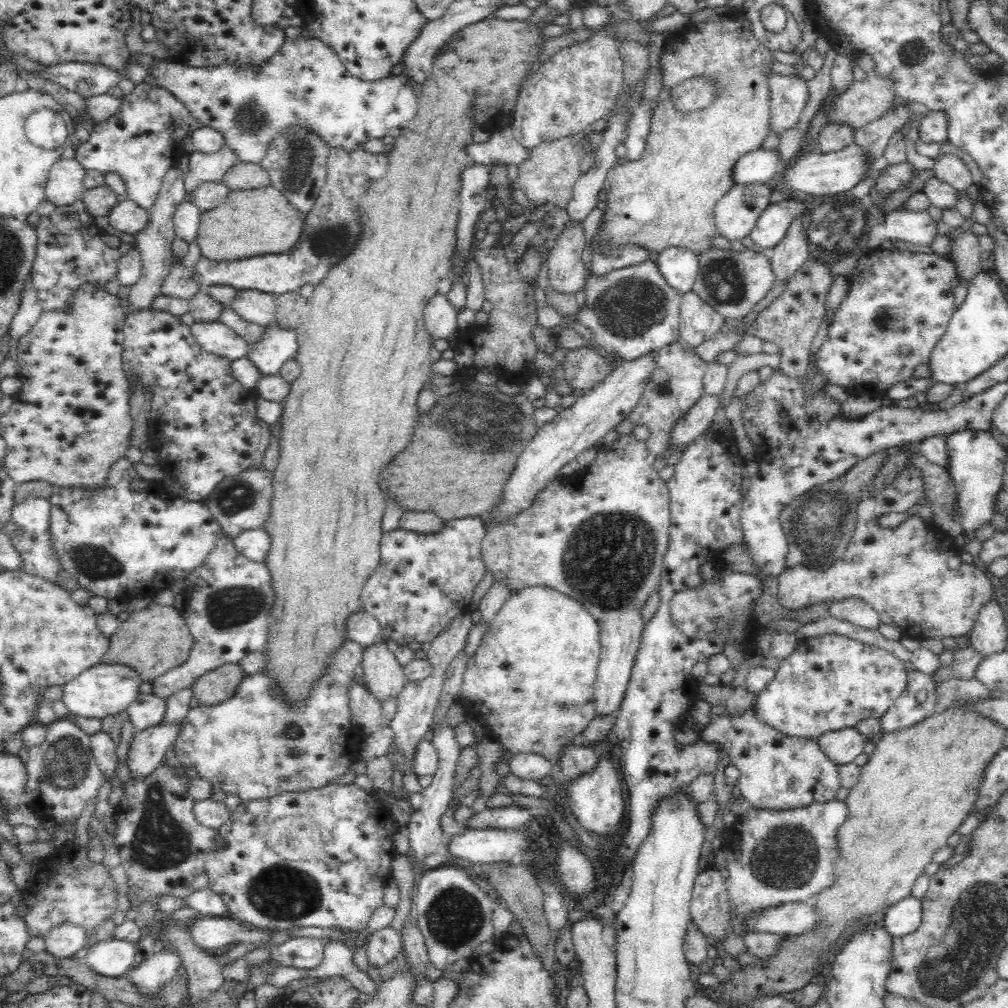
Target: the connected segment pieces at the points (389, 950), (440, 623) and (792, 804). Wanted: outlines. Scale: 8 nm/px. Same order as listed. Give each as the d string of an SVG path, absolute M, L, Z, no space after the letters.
M391 926L378 929L370 936L366 950L369 964L379 968L403 952L401 934Z
M474 515L469 517L462 517L460 519L452 519L444 521L444 526L438 531L433 533L414 532L403 528L395 528L394 530L383 531L381 534L381 564L375 574L372 574L366 582L365 588L362 588L361 593L361 609L379 623L381 627L382 637L386 636L394 642L402 646L417 646L421 643L430 643L440 632L444 631L449 625L457 618L458 614L469 610L470 604L478 588L479 584L485 577L488 576L487 567L482 555L482 542L485 537L485 524L483 523L481 515Z
M749 709L740 716L711 714L710 721L705 724L699 734L704 740L720 743L728 749L730 763L740 769L741 775L737 780L740 796L744 796L752 807L778 810L805 807L810 803L823 803L832 800L835 792L840 788L837 764L828 760L828 757L816 744L815 739L786 736L759 720L753 709Z

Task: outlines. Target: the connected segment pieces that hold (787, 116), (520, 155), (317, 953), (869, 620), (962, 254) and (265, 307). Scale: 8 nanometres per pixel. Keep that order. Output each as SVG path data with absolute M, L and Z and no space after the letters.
M767 72L768 89L770 89L770 130L768 135L780 136L793 128L808 104L806 80L800 75Z
M512 125L491 131L489 136L489 140L483 144L472 141L464 146L464 153L473 164L484 164L488 168L495 162L520 165L530 158L531 150L514 139Z
M296 935L272 946L271 957L282 967L310 970L323 961L325 943L326 939Z
M846 598L840 602L833 602L829 613L863 628L878 628L880 624L880 618L875 609L858 598Z
M966 230L951 237L950 259L956 265L960 280L970 279L982 270L982 250L980 239L973 230Z
M255 289L238 291L236 298L234 298L232 304L229 304L228 307L242 320L252 324L267 327L275 320L275 296L265 291Z

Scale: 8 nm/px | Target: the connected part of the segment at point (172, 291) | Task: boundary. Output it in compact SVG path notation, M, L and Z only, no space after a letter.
M175 261L170 267L161 286L161 292L166 296L181 298L182 300L189 300L201 291L203 291L203 287L179 261Z

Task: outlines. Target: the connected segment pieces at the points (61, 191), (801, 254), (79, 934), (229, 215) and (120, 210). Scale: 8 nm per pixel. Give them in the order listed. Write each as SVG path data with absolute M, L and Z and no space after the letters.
M60 159L49 170L45 184L45 198L56 206L72 204L81 198L87 170L76 160Z
M803 213L792 222L784 238L769 251L769 265L775 281L787 284L792 276L798 272L806 261L809 260L809 242L805 237L805 223L807 213Z
M62 921L50 928L44 938L46 951L61 959L72 957L84 947L87 934L86 929L68 921Z
M272 185L252 190L231 190L222 204L201 212L196 244L208 260L240 260L258 255L284 254L302 232L306 214L300 213Z
M119 198L114 206L108 212L108 223L112 228L116 228L122 232L133 234L146 228L148 224L149 213L134 204L127 198Z

